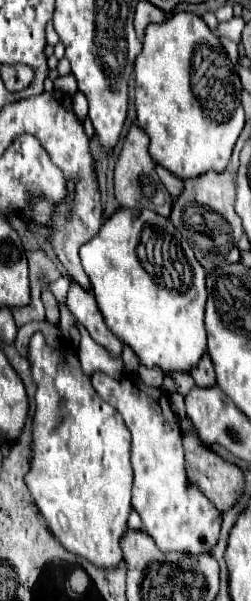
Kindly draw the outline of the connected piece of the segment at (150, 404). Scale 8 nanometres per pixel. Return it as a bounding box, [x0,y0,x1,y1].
[92,372,220,552]

